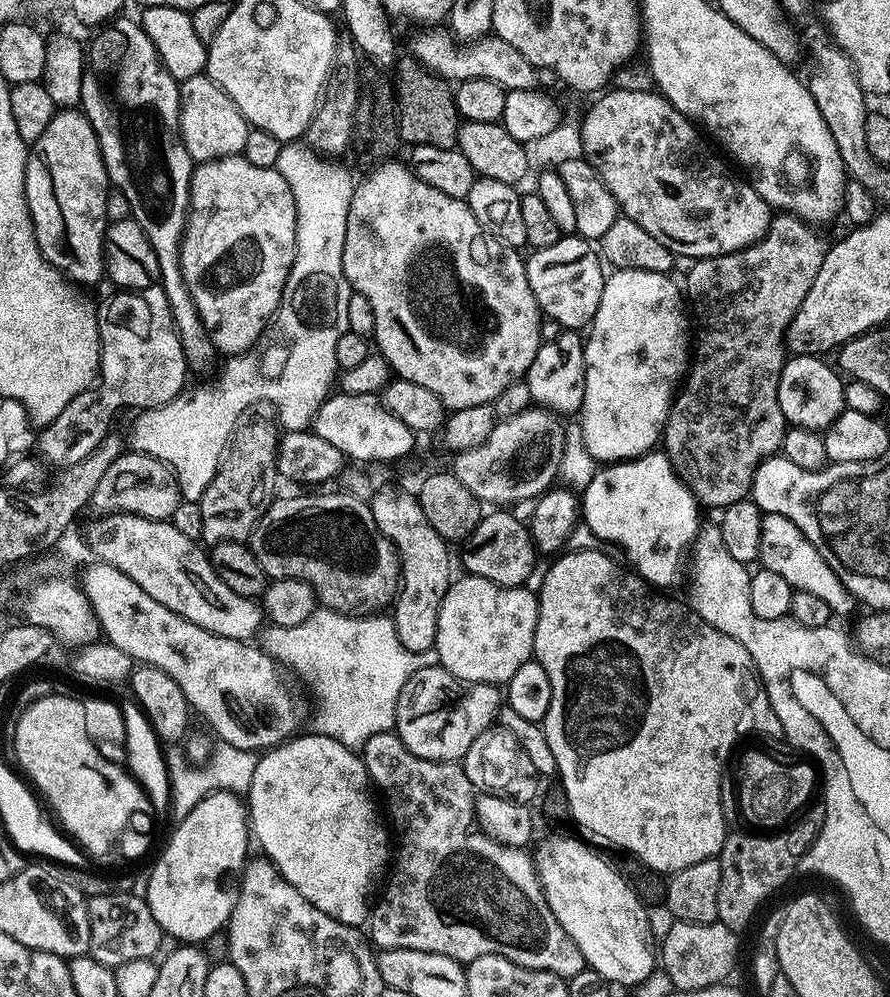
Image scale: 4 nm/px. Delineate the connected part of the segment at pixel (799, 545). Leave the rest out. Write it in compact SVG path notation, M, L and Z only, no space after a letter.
M767 513L762 522L762 542L760 543L759 563L766 570L774 570L774 574L782 574L786 582L790 582L793 590L806 594L818 594L818 598L826 601L826 606L837 616L848 616L858 607L858 601L846 586L830 570L826 558L818 554L818 550L805 538L802 530L790 522L790 518L782 518L782 514Z

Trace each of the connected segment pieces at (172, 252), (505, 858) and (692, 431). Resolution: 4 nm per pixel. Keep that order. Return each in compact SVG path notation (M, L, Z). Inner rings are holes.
M120 14L115 17L107 26L101 27L100 32L92 40L92 45L87 45L86 48L86 67L84 69L84 77L82 78L82 111L88 120L92 123L92 128L96 132L96 137L100 143L100 153L104 156L104 165L108 171L108 179L115 187L122 190L122 194L126 194L126 198L130 198L130 206L132 207L131 219L136 220L142 226L142 230L146 234L146 238L150 242L150 246L154 250L154 254L158 258L158 270L160 278L158 281L159 287L162 289L162 294L168 300L168 310L170 313L171 327L180 335L182 342L182 350L184 358L188 361L189 369L208 368L212 364L212 355L217 355L218 349L212 345L208 339L208 331L202 322L202 318L198 314L198 306L194 306L194 298L190 294L190 290L184 281L182 274L182 266L180 265L180 245L184 239L184 230L186 227L186 217L188 215L188 188L192 184L192 170L194 162L190 158L188 152L182 151L184 143L180 137L180 85L175 78L165 70L162 62L158 58L158 54L154 50L154 42L150 42L150 38L144 32L144 28L140 24L139 19L132 20L125 14Z
M395 731L376 732L372 735L362 745L362 759L365 768L368 769L368 778L374 785L375 791L377 793L380 791L384 795L384 804L388 807L388 816L392 819L390 828L394 833L394 859L391 861L390 871L387 873L386 883L383 885L383 888L385 887L384 893L382 893L382 888L379 893L379 896L381 895L380 901L378 901L378 896L378 899L370 908L370 925L372 924L370 940L377 949L422 950L430 954L442 954L446 958L461 962L482 958L482 954L498 954L499 956L505 956L507 960L512 960L516 964L521 964L524 968L546 970L565 978L578 974L585 968L582 950L578 950L578 946L570 938L570 934L566 934L566 930L562 930L558 918L554 918L554 914L546 902L546 894L540 885L540 875L536 873L533 857L525 849L511 848L506 844L500 844L496 839L478 830L476 796L470 778L466 778L464 773L463 763L451 760L427 760L421 756L416 756L401 742Z
M776 214L764 236L753 244L727 252L725 256L706 256L691 261L686 300L691 315L700 319L700 329L694 332L694 351L682 391L668 409L662 446L697 499L715 510L729 508L734 502L745 499L752 491L757 466L781 451L786 421L782 406L778 406L778 382L786 359L785 340L788 327L799 314L806 294L822 269L826 251L826 244L807 223L811 224L796 214Z

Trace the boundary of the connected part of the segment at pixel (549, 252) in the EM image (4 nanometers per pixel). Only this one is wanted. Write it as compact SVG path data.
M564 234L554 246L529 251L524 260L526 278L536 299L536 305L549 320L557 320L561 329L576 330L591 325L593 316L602 302L606 279L605 265L595 251L588 252L589 241L579 234Z

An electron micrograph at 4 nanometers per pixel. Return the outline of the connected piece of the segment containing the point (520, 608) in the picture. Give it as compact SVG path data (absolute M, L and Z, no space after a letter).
M467 574L453 579L438 614L435 653L447 672L470 684L507 685L518 666L533 659L534 630L540 605L531 587L503 588Z

